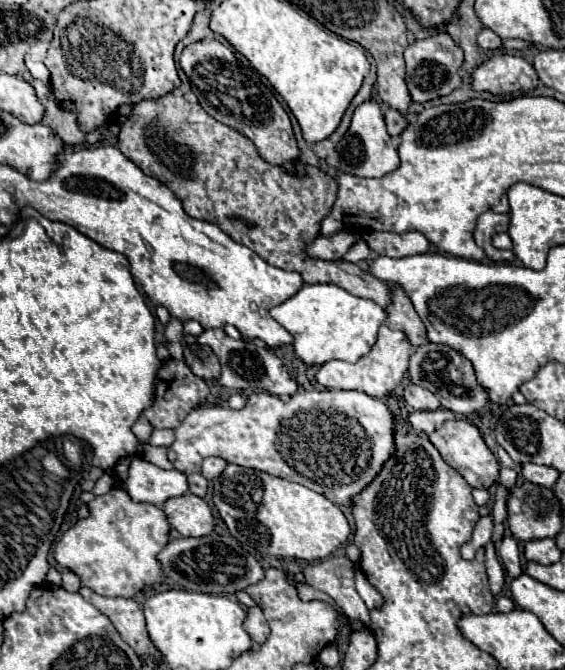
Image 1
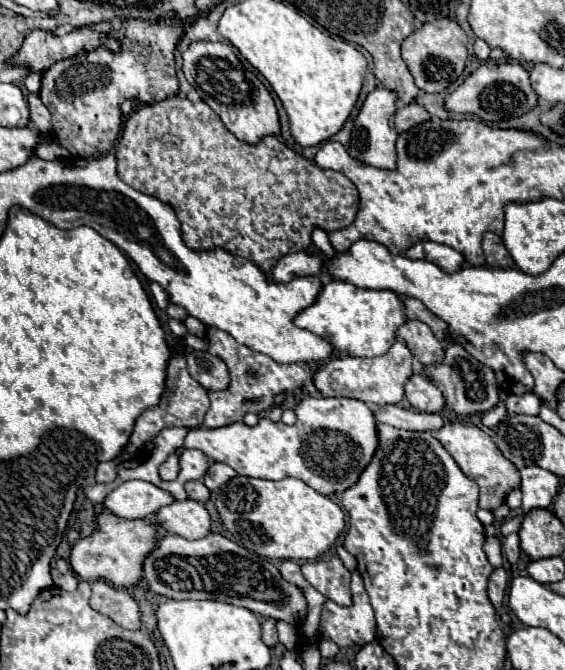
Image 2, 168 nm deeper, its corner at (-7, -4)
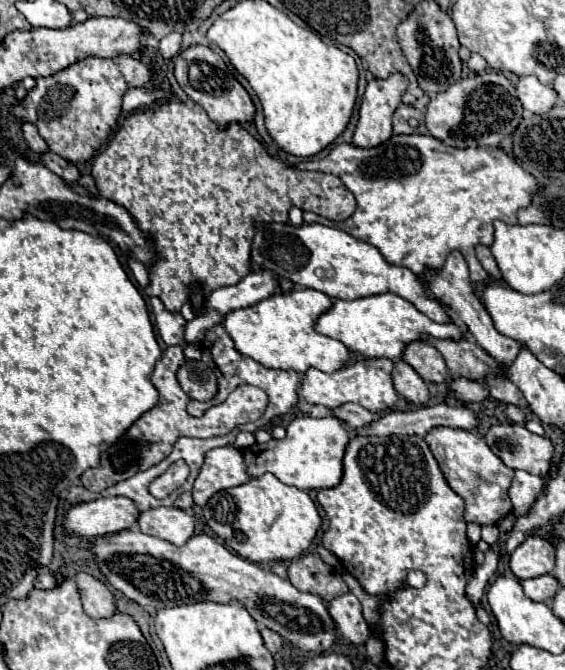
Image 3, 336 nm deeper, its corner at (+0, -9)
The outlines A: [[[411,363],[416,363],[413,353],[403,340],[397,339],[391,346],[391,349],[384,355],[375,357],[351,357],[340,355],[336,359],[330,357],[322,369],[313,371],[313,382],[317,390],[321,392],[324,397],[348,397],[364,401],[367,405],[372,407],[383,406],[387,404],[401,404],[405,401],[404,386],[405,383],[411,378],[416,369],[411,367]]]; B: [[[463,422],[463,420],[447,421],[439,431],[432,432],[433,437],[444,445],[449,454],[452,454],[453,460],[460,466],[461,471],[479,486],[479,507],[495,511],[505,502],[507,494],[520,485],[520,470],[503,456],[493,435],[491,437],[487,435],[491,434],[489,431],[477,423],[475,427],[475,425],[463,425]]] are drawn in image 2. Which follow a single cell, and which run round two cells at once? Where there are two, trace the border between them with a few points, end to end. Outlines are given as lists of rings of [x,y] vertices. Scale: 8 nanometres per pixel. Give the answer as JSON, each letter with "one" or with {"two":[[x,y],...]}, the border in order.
{"A":"one","B":"one"}

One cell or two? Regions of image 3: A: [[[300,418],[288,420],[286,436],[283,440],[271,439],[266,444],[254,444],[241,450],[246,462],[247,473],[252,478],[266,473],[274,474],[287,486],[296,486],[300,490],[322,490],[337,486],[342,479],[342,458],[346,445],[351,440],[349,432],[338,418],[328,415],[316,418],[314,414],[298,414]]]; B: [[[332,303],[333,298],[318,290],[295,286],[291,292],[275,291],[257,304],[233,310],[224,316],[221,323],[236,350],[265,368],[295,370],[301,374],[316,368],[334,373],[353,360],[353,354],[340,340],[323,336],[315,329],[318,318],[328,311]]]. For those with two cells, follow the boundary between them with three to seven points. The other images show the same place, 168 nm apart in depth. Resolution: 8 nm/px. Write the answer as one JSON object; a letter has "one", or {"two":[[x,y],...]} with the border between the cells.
{"A":"one","B":"one"}

